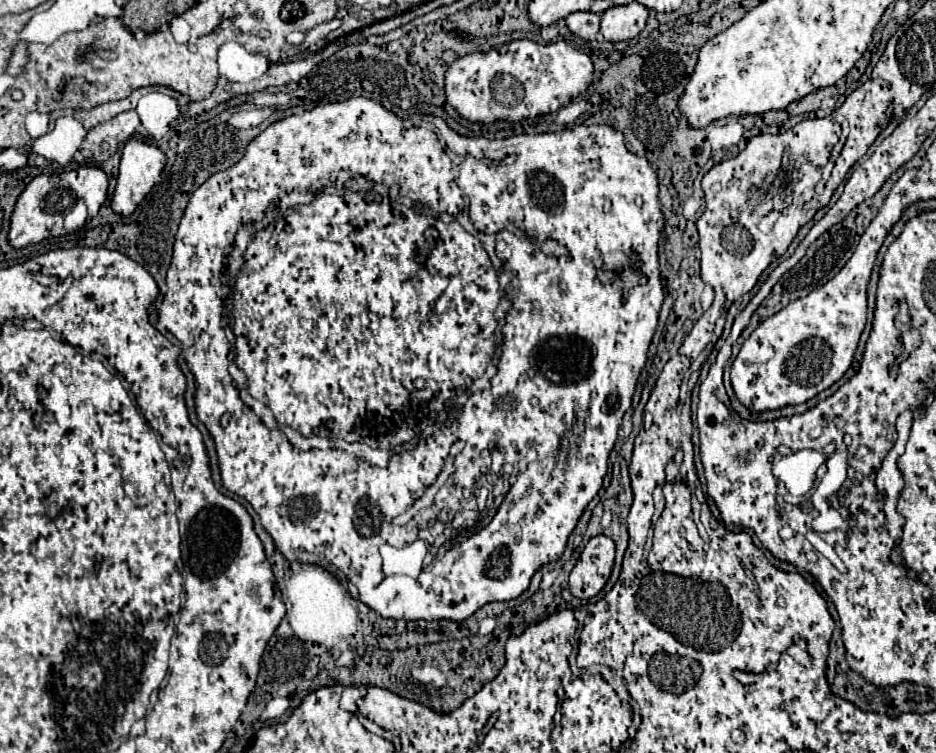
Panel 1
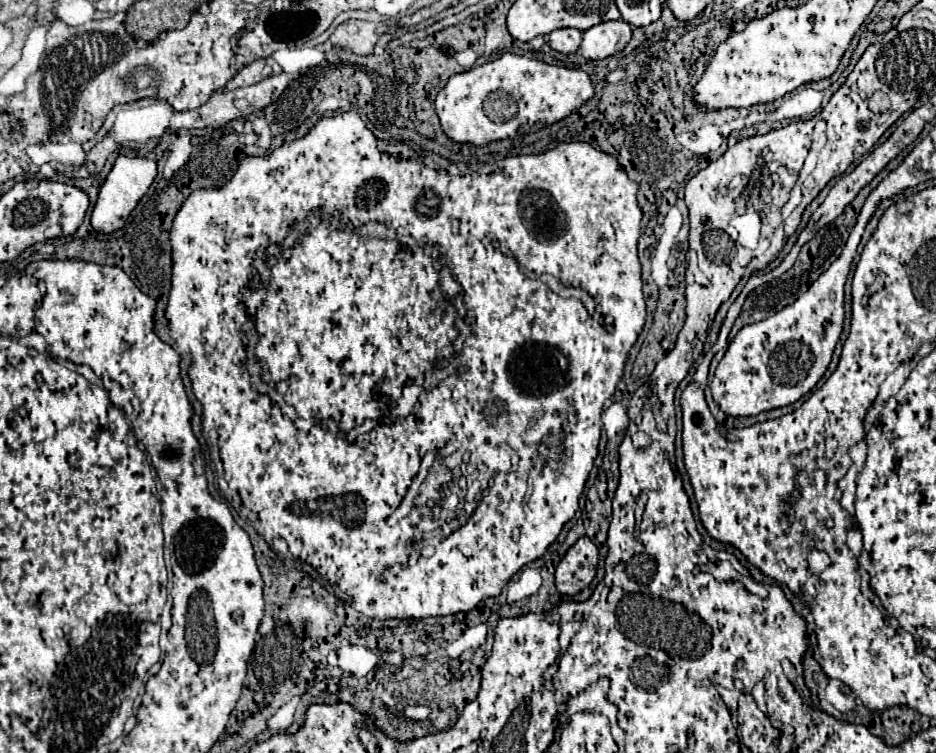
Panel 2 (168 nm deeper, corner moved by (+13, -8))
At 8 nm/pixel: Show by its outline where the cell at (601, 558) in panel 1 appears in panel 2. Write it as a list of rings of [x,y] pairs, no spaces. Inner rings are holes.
[[[588,536],[578,538],[578,542],[566,552],[566,556],[556,566],[556,588],[560,594],[574,596],[586,588],[596,576],[598,548]]]

